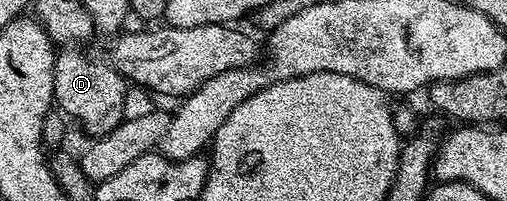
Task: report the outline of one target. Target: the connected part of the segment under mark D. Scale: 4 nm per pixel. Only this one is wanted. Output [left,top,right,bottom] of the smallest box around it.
[54,50,129,137]

